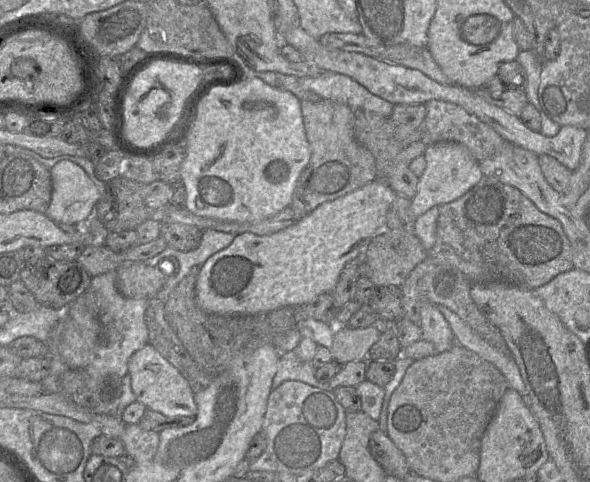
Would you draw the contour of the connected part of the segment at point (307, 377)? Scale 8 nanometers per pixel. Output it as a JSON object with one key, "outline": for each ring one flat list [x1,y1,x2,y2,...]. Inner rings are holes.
{"outline":[[295,351,281,353,278,370,272,381,272,390,285,381,299,381,322,390,332,390,328,383,319,382,310,362,302,361]]}

